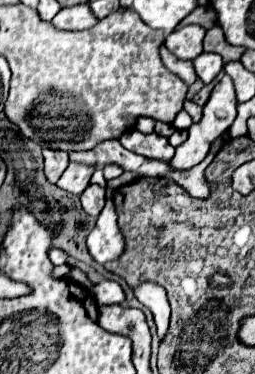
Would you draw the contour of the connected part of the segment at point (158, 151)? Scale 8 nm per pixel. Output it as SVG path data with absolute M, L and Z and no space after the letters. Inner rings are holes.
M132 129L132 131L128 131L128 135L122 135L120 143L128 151L134 151L134 153L138 153L142 157L148 157L148 159L168 161L174 155L174 147L168 143L168 139L166 137L160 137L156 133L144 135L144 133Z

